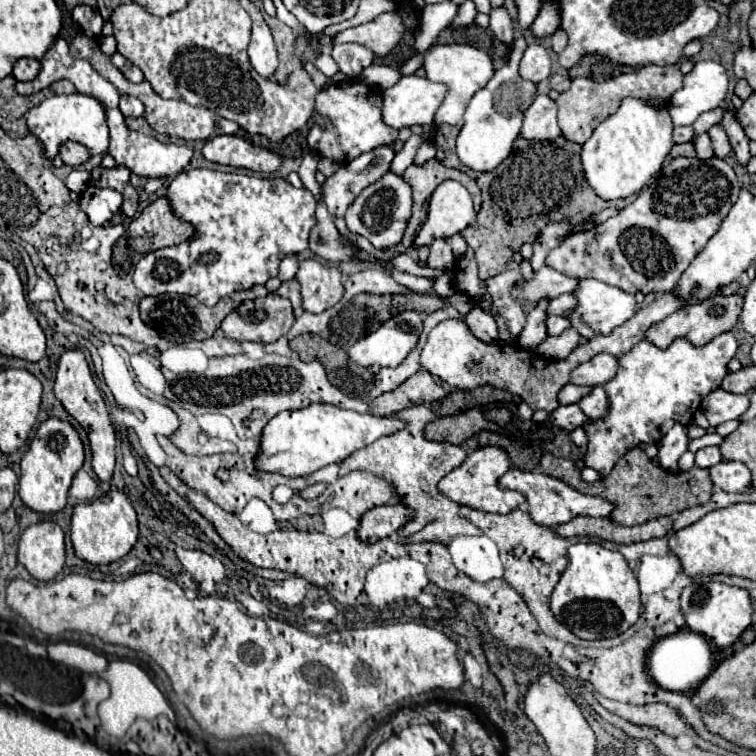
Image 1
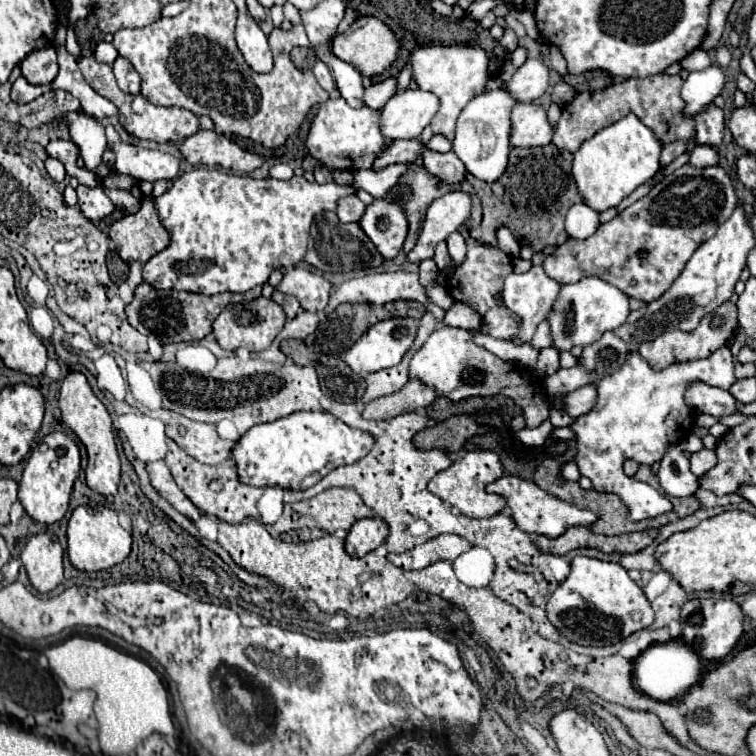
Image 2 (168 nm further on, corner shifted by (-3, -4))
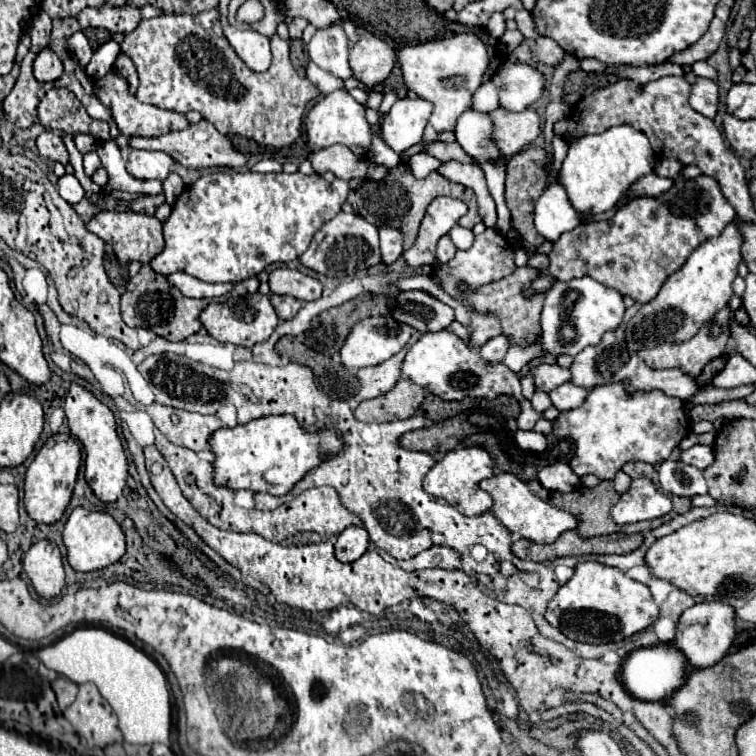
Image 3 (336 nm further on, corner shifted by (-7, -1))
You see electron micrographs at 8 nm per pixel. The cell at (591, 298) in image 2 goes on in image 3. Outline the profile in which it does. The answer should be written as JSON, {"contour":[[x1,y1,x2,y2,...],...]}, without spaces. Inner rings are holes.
{"contour":[[583,276,579,280,569,280,569,282,555,282,553,288,545,296,545,304,541,312,543,336,539,344,533,344,527,348,511,346,503,362,513,372,521,372,521,368,525,368,529,360,533,360,537,354,545,350,557,356,559,354,577,356,585,346,599,344,607,330,615,330,621,324,623,314,625,314,623,296,615,288,609,288,589,276]]}

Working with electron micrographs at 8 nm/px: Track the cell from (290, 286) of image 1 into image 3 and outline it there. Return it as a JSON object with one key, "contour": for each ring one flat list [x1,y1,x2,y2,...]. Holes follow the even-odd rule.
{"contour":[[269,294,269,300,271,300,271,304,275,306,277,316,279,316,281,320,289,320,289,318,293,318,293,316,299,312,299,308,303,306,303,302,297,300,297,298,293,298,293,296]]}

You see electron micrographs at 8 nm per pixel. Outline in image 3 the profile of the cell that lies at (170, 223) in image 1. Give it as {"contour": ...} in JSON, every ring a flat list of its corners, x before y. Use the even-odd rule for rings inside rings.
{"contour":[[103,210,87,224,87,230,97,234,107,244,111,244,113,252,115,252,115,256,121,264,129,264,133,260,137,260,141,264,149,264,149,260,155,258,163,250,161,222,155,216,149,216,149,214,137,214,137,212,119,214,119,212]]}

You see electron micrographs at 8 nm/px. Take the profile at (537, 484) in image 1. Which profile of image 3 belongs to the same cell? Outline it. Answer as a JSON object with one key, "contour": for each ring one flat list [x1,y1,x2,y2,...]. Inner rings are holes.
{"contour":[[495,474,493,478,487,478,479,484,485,492,489,492,493,496,493,514,517,536,533,540,533,542,543,542,543,544,551,544,555,542,563,532,567,530,575,530,579,524,579,518,573,516,567,510,555,508,551,504,547,504,545,500,541,500,537,494,533,494,529,490,529,486,519,480,515,474]]}

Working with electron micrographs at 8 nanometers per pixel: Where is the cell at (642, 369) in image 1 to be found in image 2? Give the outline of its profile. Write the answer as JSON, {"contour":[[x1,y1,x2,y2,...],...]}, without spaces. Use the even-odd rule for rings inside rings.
{"contour":[[721,347,711,357,699,361,669,365,659,373,655,373,655,369,651,369,651,365,647,365,647,361,643,361,637,351,633,351,619,371,603,377,595,385,595,407,587,415,581,415,571,423,577,441,575,463,581,475,591,479,593,489,631,489,627,499,621,497,623,505,627,507,629,521,657,517,671,511,673,507,671,501,651,485,627,477,623,473,623,463,625,459,633,459,641,465,653,465,663,459,669,445,681,443,689,437,695,427,695,411,685,405,683,389,687,389,691,381,703,381,707,385,729,389,737,381,729,347]]}

